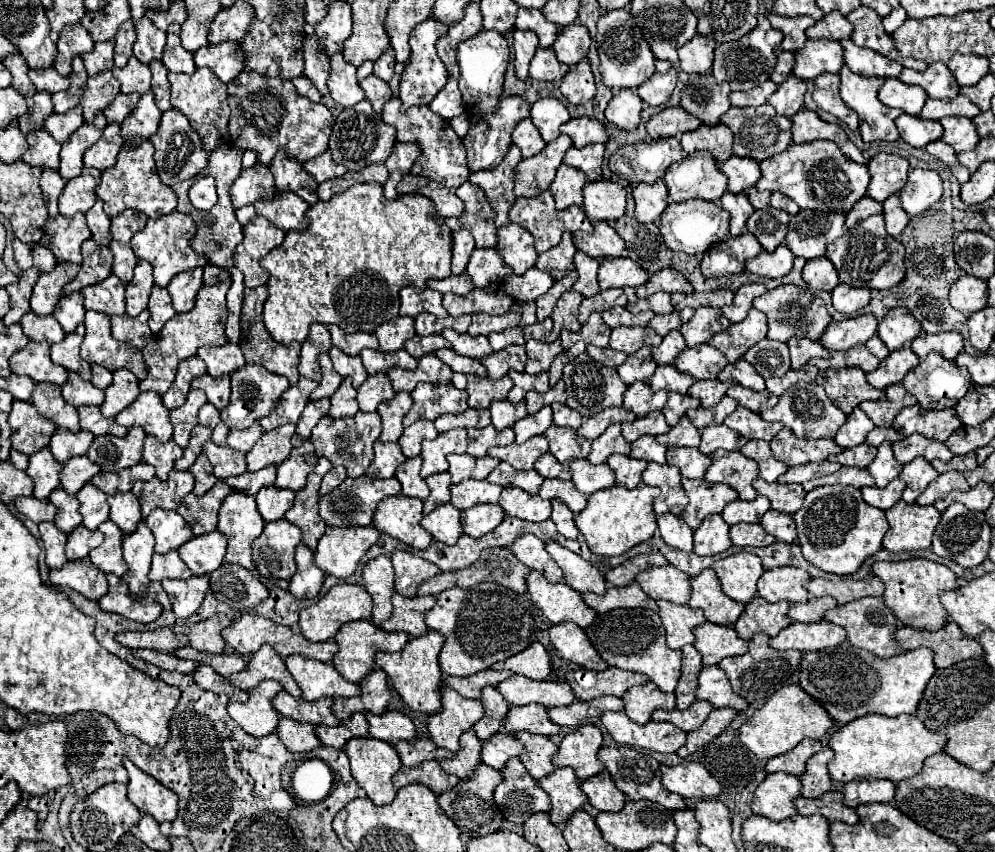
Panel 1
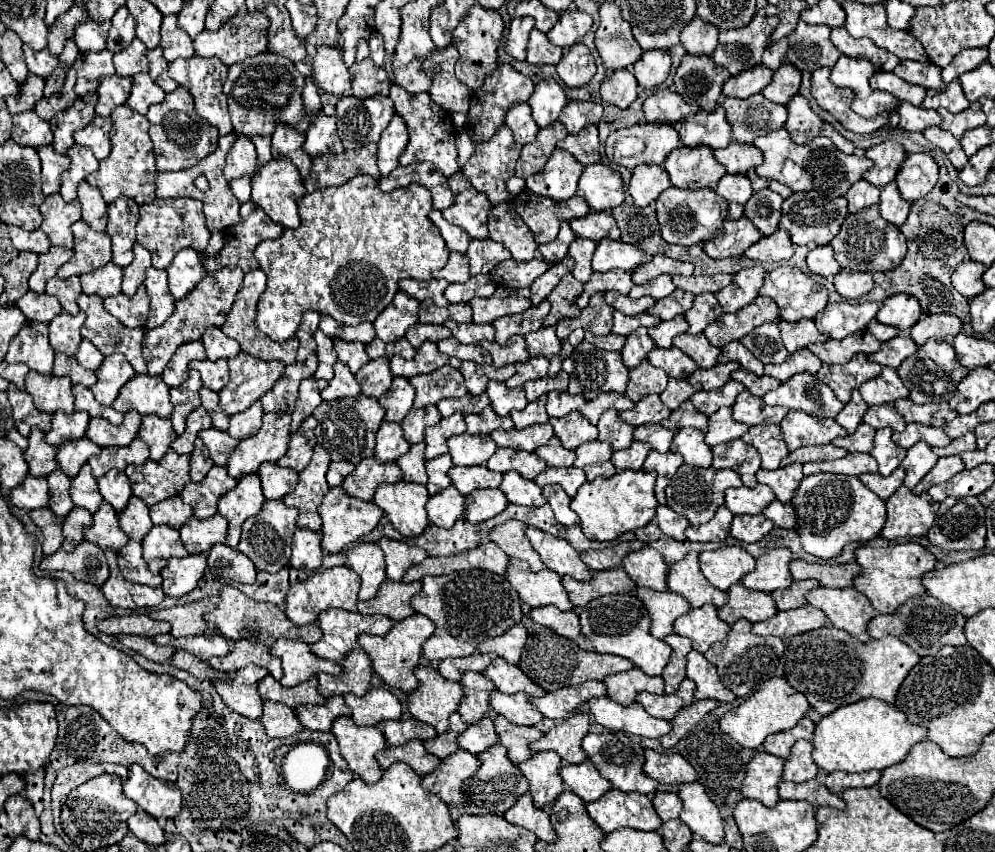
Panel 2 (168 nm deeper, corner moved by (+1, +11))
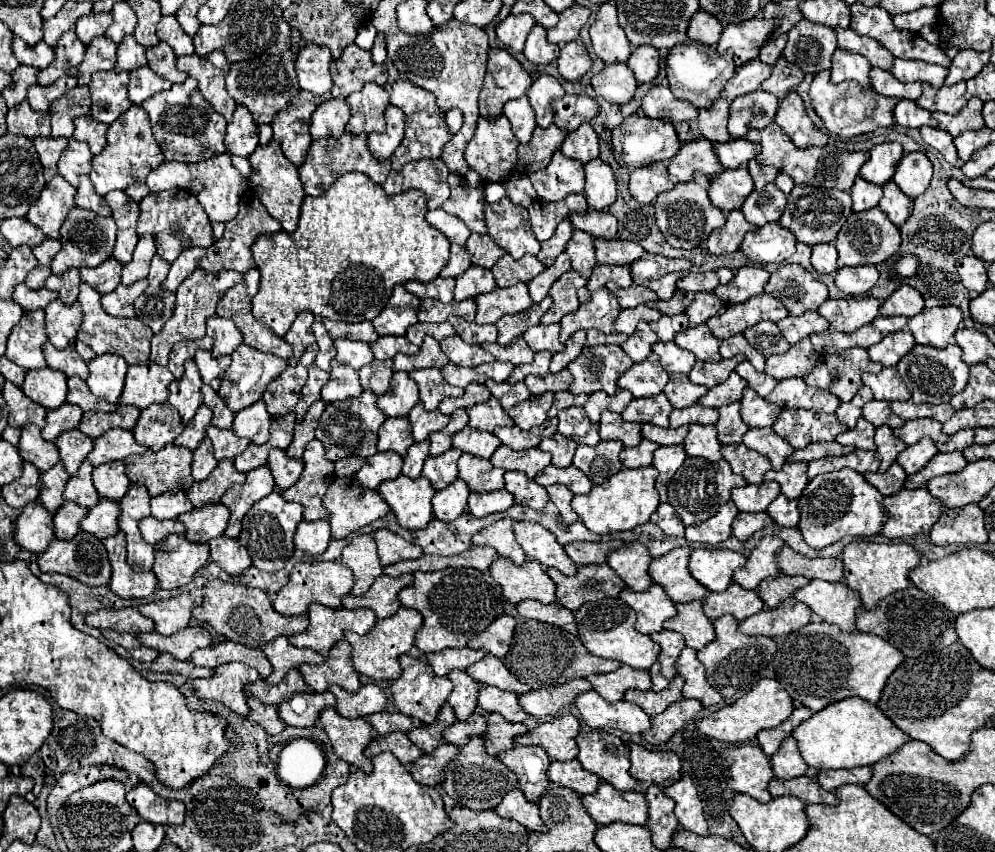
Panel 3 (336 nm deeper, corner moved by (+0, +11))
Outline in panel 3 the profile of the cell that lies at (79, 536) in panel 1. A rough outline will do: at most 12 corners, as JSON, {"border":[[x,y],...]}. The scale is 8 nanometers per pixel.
{"border":[[66,502],[54,514],[58,540],[72,540],[88,510]]}

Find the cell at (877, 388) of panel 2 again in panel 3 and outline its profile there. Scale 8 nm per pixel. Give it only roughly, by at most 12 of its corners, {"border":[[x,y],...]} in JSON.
{"border":[[896,368],[864,374],[874,400],[910,400]]}

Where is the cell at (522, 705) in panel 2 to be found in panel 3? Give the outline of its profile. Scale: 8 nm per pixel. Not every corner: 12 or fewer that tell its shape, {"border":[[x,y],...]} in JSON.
{"border":[[482,686],[478,706],[498,712],[508,722],[524,722],[528,714],[518,694]]}

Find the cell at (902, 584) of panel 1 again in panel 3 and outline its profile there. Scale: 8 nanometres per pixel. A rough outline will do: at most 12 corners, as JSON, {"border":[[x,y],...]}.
{"border":[[850,542],[844,582],[866,610],[910,586],[914,546]]}

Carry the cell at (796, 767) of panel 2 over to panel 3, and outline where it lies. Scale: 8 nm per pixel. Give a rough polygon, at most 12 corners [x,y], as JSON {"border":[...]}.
{"border":[[792,736],[770,758],[776,778],[804,776],[808,764]]}

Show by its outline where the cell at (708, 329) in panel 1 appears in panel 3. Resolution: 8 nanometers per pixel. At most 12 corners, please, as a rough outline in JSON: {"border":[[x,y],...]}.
{"border":[[698,292],[686,308],[690,326],[722,314],[726,306],[714,292]]}

